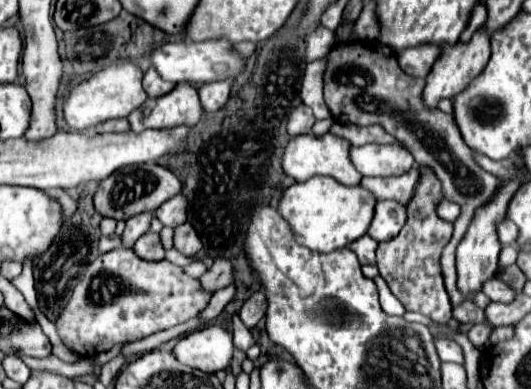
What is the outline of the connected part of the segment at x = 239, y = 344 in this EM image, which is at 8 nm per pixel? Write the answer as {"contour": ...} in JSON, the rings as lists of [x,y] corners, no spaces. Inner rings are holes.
{"contour":[[[239,315],[233,317],[233,339],[235,339],[235,347],[241,349],[243,353],[255,343],[253,335],[249,333],[249,329],[245,329],[245,325],[239,321]]]}

